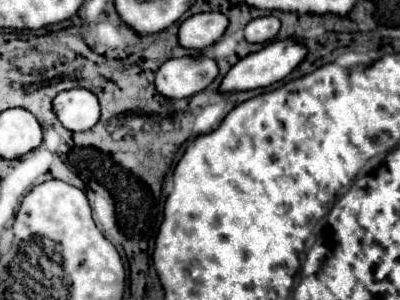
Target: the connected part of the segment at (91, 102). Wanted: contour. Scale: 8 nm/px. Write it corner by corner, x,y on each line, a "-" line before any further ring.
75,87
59,93
53,99
53,111
65,129
87,131
99,121
101,105
93,91

